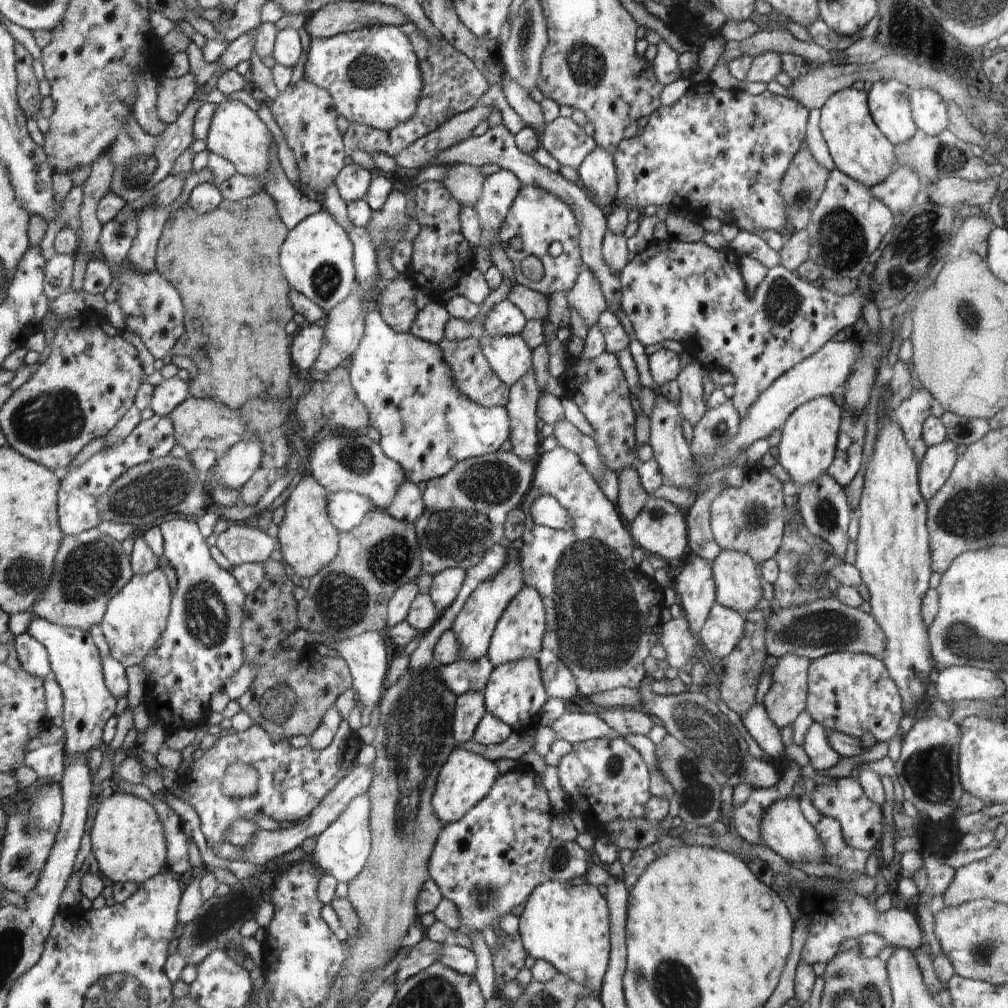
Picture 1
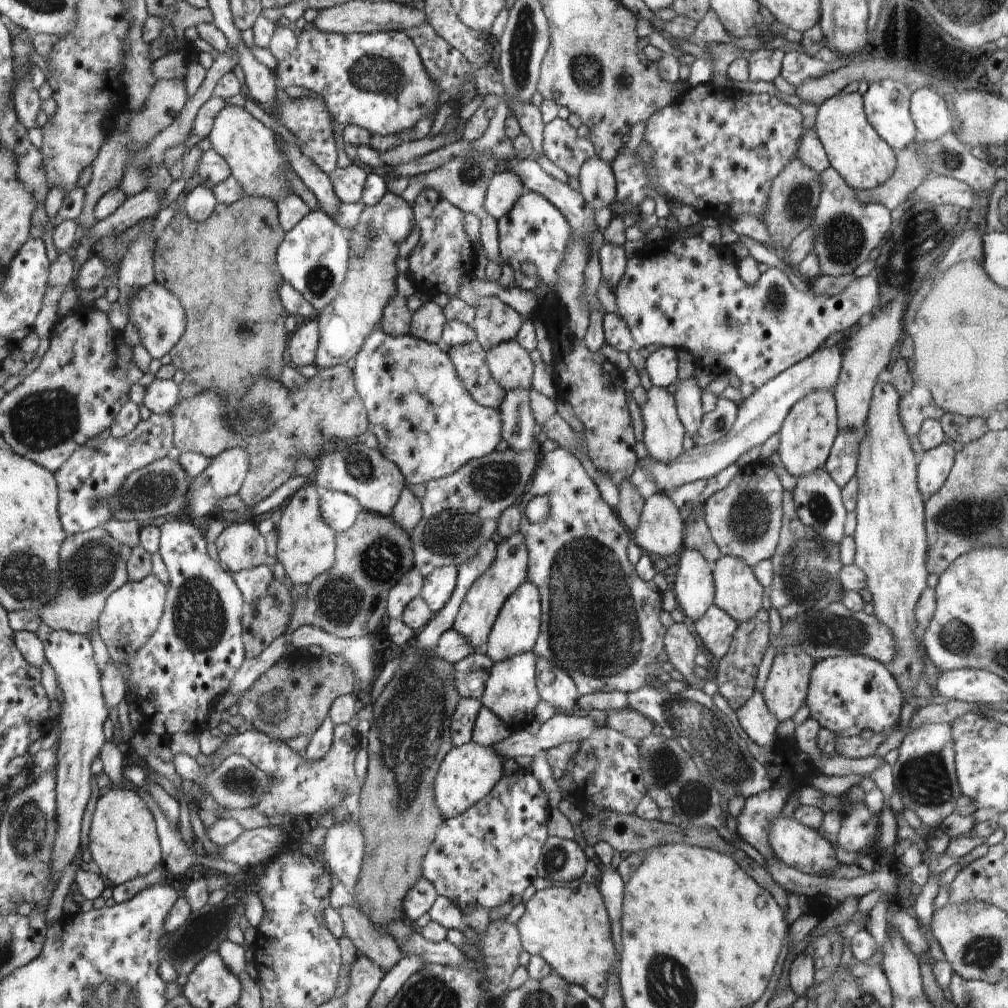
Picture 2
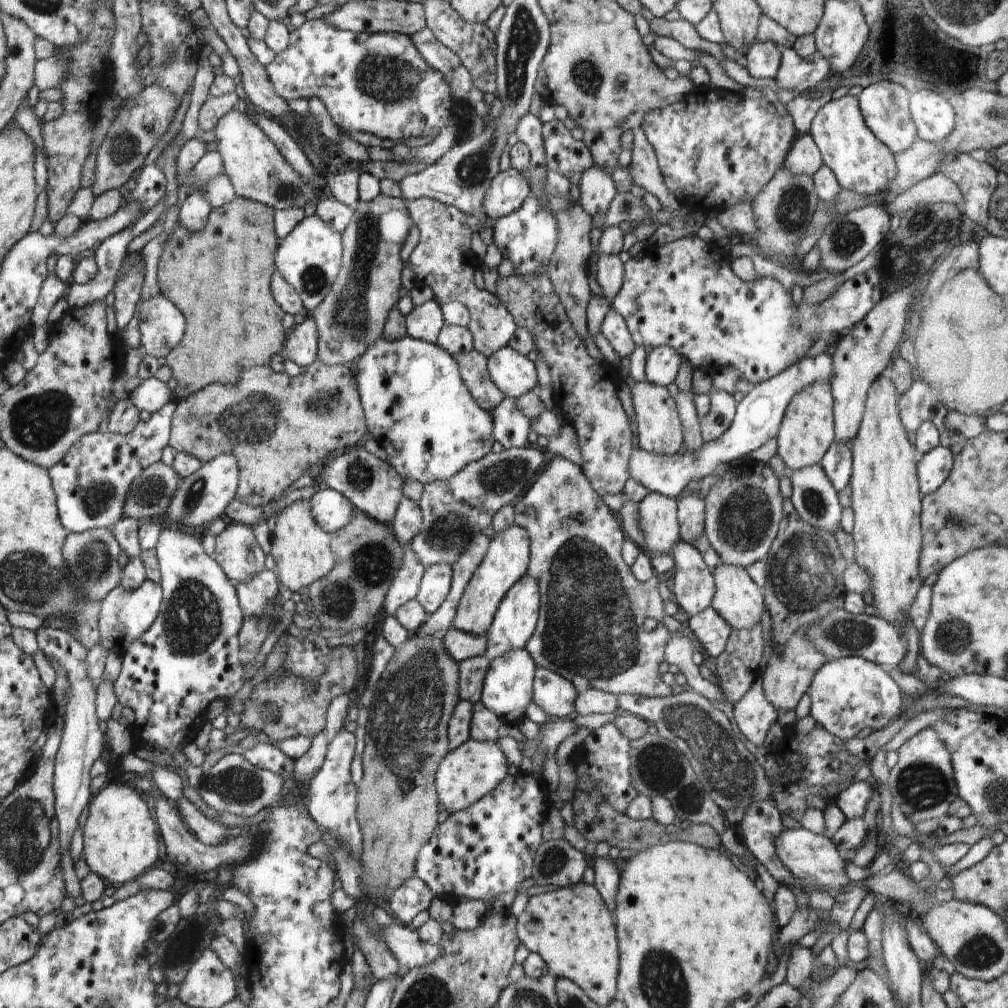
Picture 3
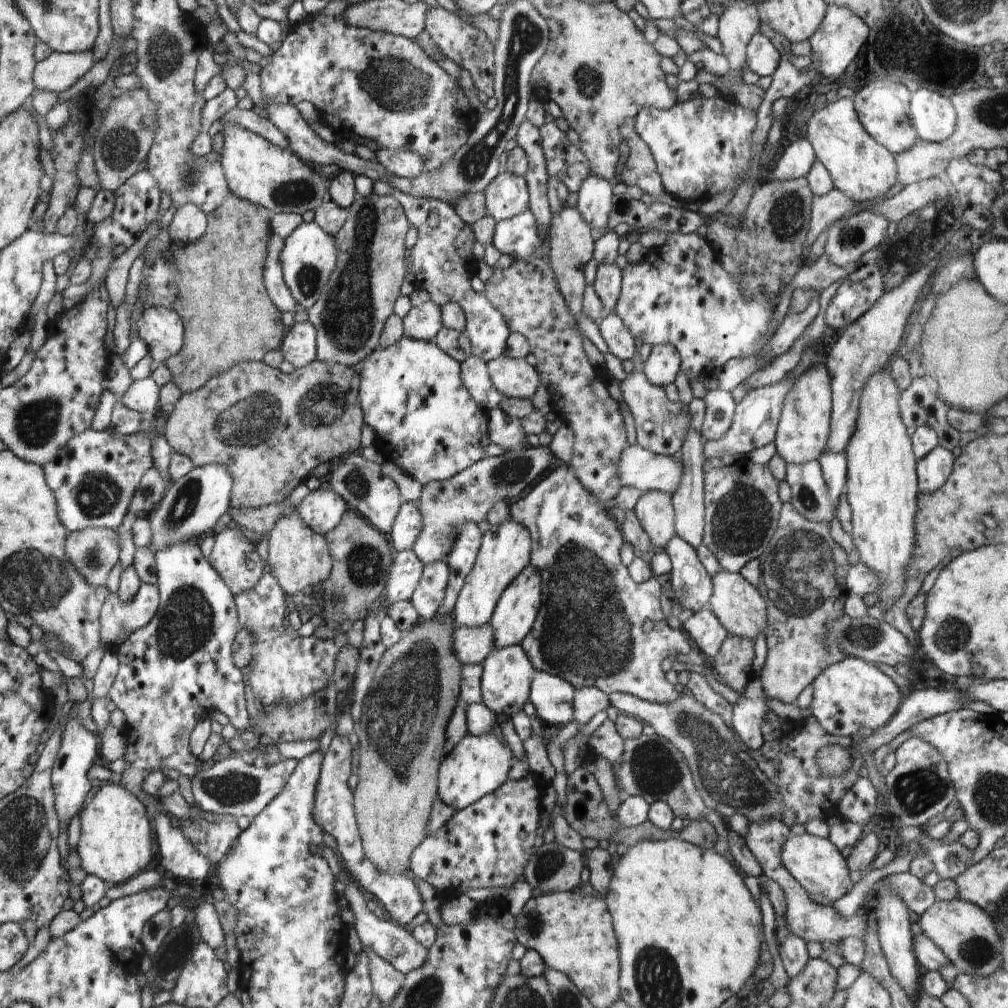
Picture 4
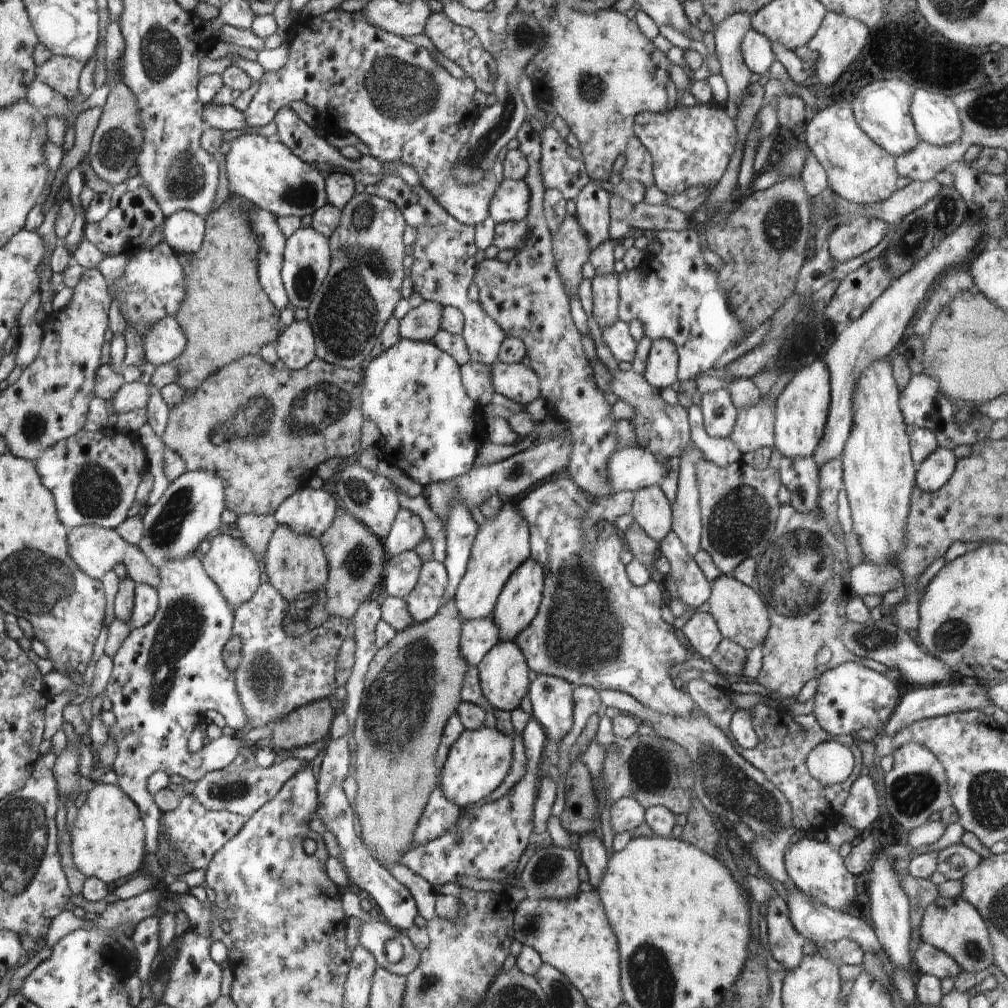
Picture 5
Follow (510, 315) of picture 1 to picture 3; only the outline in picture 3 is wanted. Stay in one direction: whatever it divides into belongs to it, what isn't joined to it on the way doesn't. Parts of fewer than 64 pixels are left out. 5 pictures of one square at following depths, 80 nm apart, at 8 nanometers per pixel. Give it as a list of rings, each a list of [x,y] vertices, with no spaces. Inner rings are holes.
[[[422,197],[407,202],[409,214],[420,231],[419,243],[408,259],[408,266],[416,274],[416,280],[434,292],[433,299],[439,305],[460,301],[467,306],[471,316],[467,329],[472,333],[474,349],[489,357],[506,347],[517,326],[507,308],[490,291],[480,290],[472,284],[474,266],[468,262],[472,260],[469,215],[458,207],[438,202],[438,199]]]

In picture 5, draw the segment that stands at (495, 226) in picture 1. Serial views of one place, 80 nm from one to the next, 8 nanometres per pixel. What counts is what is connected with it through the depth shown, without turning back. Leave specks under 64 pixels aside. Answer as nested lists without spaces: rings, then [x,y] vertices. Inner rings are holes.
[[[505,179],[490,201],[489,216],[495,223],[524,220],[529,211],[530,189],[524,180]]]

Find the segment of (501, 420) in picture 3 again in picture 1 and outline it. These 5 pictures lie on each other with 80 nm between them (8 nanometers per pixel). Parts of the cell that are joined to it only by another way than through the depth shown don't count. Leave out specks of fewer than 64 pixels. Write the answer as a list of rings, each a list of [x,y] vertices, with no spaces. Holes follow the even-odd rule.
[[[529,370],[525,377],[516,381],[511,388],[509,402],[504,407],[512,420],[512,432],[509,437],[512,451],[518,458],[529,461],[538,460],[542,440],[536,429],[536,421],[539,419],[536,403],[542,392],[538,389],[534,377],[534,371]]]

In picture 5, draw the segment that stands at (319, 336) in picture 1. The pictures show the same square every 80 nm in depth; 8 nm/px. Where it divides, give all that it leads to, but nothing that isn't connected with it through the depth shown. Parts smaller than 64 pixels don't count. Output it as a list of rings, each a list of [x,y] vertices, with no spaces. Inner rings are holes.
[[[307,320],[288,325],[275,345],[278,358],[288,369],[302,369],[316,357],[316,334]]]

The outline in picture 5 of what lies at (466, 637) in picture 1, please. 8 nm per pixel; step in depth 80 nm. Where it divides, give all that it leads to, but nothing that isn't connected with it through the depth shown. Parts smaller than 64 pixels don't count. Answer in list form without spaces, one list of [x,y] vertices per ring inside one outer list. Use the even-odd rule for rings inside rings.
[[[503,501],[495,517],[484,519],[474,539],[466,572],[456,592],[457,609],[466,620],[490,617],[496,608],[497,598],[507,578],[532,556],[532,533],[525,515],[516,506],[517,501]]]

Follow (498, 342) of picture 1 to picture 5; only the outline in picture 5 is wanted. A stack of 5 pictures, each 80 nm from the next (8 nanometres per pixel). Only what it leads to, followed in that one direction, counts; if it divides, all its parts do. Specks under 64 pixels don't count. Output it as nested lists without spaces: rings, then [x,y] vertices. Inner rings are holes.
[[[498,360],[492,364],[493,387],[496,394],[507,396],[524,408],[540,396],[538,374],[524,364],[505,363]]]

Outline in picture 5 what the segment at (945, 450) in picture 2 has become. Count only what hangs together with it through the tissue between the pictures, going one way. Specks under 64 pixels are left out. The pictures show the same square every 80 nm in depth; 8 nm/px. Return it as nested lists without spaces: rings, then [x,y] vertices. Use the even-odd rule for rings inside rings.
[[[936,447],[936,450],[916,468],[915,484],[924,492],[937,491],[950,480],[956,463],[953,451]]]

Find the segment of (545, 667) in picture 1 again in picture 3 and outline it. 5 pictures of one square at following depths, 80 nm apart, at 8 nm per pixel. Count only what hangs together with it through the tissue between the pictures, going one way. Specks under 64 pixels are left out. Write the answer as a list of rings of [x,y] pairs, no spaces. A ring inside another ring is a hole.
[[[537,668],[534,702],[546,712],[548,720],[562,720],[576,710],[576,687],[557,672]]]

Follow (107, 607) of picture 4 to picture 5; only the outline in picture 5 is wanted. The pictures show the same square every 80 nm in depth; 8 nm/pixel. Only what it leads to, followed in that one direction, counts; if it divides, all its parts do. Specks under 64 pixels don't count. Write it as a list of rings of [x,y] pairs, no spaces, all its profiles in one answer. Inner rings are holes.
[[[136,583],[133,613],[128,622],[131,629],[148,625],[160,608],[160,595],[157,590],[146,583]]]

